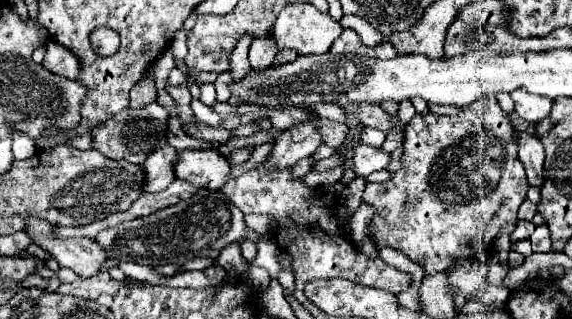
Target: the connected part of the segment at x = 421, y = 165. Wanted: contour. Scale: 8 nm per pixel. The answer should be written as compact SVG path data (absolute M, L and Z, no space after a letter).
M496 102L496 136L490 138L486 134L484 128L490 128L490 126L482 126L482 116L478 120L476 114L458 114L458 116L436 116L436 114L426 114L426 116L420 116L416 114L414 120L404 128L404 154L402 154L402 162L404 162L404 168L400 168L398 172L394 172L394 176L386 182L378 182L378 184L368 184L366 190L364 190L364 196L362 200L372 204L376 208L376 214L370 222L370 232L374 236L374 242L378 248L382 246L392 246L392 248L398 248L402 250L410 260L422 260L424 262L424 272L426 274L436 274L436 272L442 272L446 270L456 258L474 258L474 260L488 260L490 252L492 252L492 240L498 232L512 232L514 226L516 226L516 214L518 214L518 208L520 204L524 202L526 198L526 192L528 192L528 178L526 178L526 172L524 172L524 166L522 162L518 160L518 152L516 152L516 142L514 142L514 128L512 128L512 122L510 122L510 116L502 112L502 108L498 106Z

